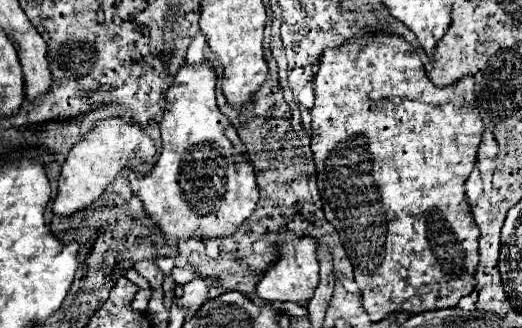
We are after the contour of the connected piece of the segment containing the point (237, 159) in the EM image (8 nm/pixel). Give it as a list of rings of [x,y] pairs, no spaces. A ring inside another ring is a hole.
[[[204,63],[200,67],[180,67],[174,83],[166,91],[166,109],[164,119],[160,121],[162,135],[162,153],[152,173],[138,179],[130,179],[132,193],[142,201],[150,219],[156,221],[162,237],[170,245],[178,245],[188,239],[214,239],[214,237],[230,237],[238,231],[238,227],[252,217],[258,203],[258,185],[254,177],[254,169],[244,159],[244,145],[228,117],[218,109],[216,97],[216,73],[214,67]]]

